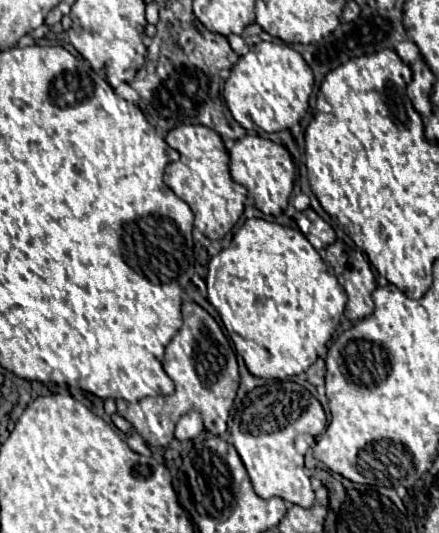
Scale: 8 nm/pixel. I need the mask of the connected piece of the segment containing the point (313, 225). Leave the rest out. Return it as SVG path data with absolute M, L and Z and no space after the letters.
M306 209L298 215L298 221L296 221L299 230L304 233L304 237L312 243L312 247L316 251L328 247L334 243L336 239L336 233L314 209Z

